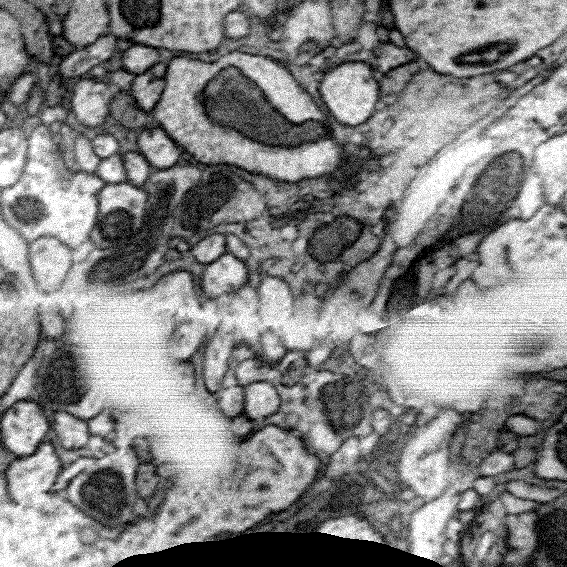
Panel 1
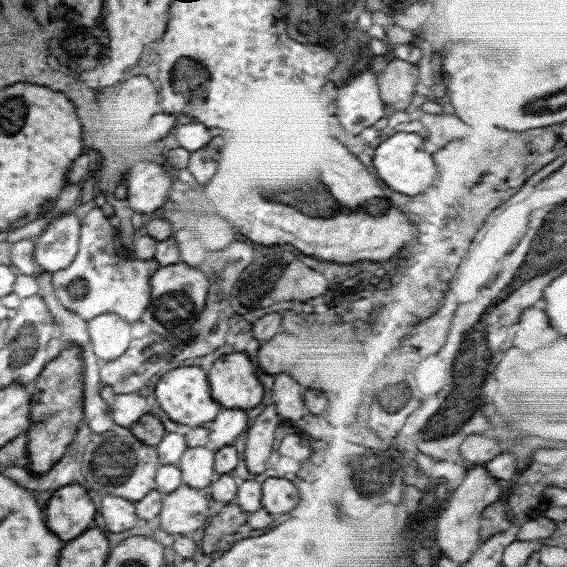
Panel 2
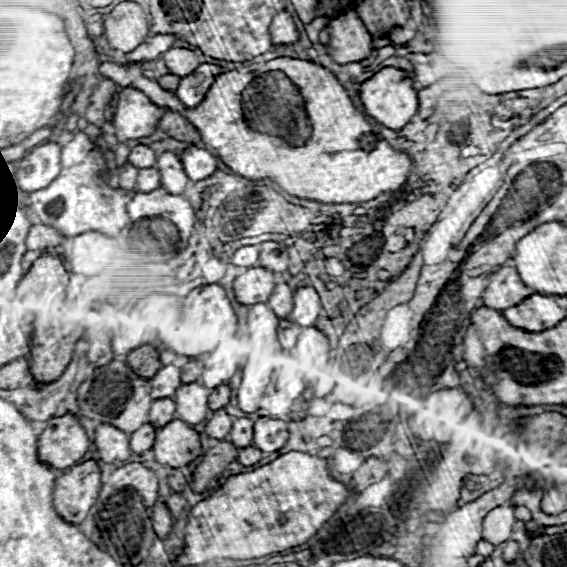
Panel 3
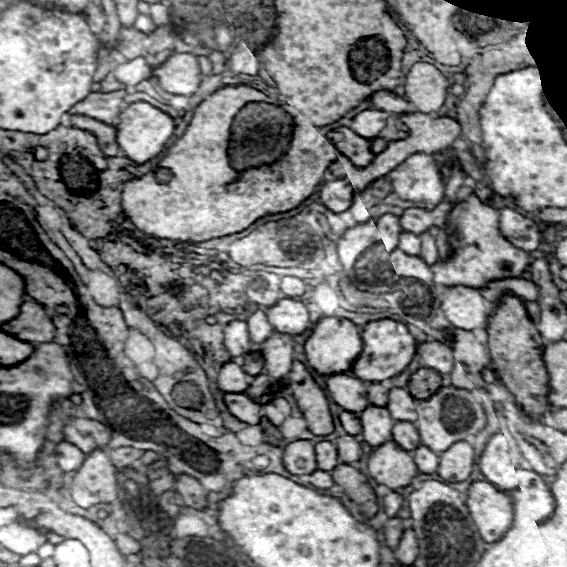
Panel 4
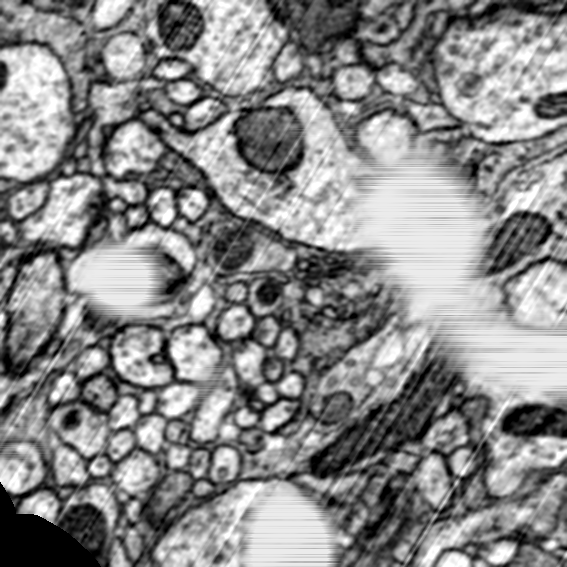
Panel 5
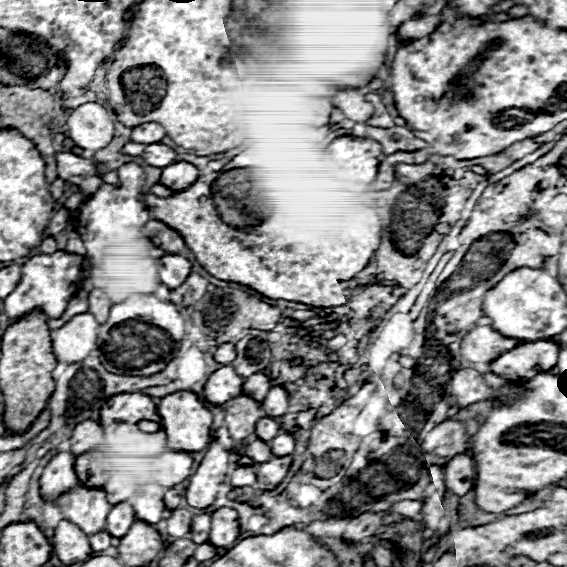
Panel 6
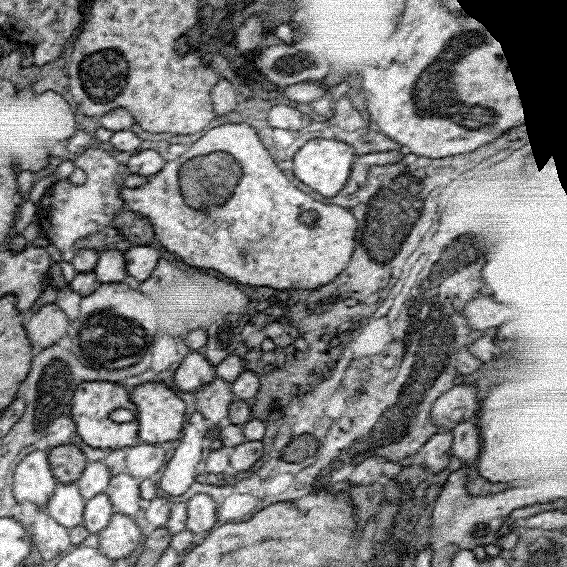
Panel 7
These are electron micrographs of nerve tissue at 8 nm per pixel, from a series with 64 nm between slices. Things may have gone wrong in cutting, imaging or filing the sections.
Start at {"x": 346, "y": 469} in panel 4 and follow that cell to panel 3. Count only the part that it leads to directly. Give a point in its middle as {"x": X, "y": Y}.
{"x": 215, "y": 461}

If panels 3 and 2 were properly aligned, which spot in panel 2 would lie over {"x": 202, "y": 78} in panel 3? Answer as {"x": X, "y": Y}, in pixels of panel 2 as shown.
{"x": 215, "y": 151}

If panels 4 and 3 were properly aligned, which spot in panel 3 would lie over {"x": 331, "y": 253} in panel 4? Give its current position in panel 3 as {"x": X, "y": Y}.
{"x": 205, "y": 224}

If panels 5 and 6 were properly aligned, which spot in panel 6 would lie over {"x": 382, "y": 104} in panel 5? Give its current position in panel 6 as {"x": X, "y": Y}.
{"x": 345, "y": 131}

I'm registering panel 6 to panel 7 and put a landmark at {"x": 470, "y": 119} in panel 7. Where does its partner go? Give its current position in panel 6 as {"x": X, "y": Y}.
{"x": 497, "y": 121}

